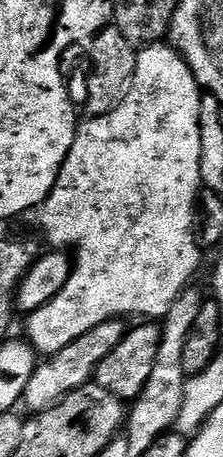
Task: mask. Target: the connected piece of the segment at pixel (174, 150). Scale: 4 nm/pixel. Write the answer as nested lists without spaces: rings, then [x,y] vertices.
[[[146,44],[138,50],[138,59],[136,60],[136,72],[134,79],[130,82],[130,88],[122,98],[122,103],[118,105],[111,114],[99,114],[89,119],[90,123],[83,125],[68,152],[68,156],[62,165],[60,176],[52,188],[52,192],[42,202],[36,217],[40,225],[46,229],[47,243],[59,242],[59,247],[70,248],[66,246],[78,246],[78,258],[74,262],[74,272],[68,284],[64,284],[64,292],[56,296],[44,308],[32,312],[25,319],[26,334],[31,346],[39,355],[49,356],[68,348],[72,340],[84,336],[84,332],[92,332],[96,324],[104,324],[108,320],[117,318],[125,319],[125,314],[139,314],[142,320],[162,320],[165,318],[169,309],[172,308],[177,298],[186,290],[191,289],[194,277],[198,274],[198,269],[202,266],[203,247],[198,241],[198,231],[196,229],[196,211],[198,209],[198,195],[203,189],[201,180],[201,102],[204,91],[198,85],[196,76],[192,68],[183,60],[181,54],[169,44],[154,45]]]

